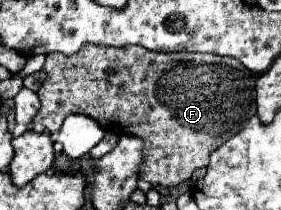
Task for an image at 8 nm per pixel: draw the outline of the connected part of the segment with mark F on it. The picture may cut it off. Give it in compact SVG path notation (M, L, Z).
M85 45L79 53L69 57L63 53L49 53L43 71L47 73L47 79L37 91L41 99L37 119L45 125L47 133L59 131L67 115L81 113L95 119L103 129L111 127L119 133L141 137L145 141L141 179L149 181L155 187L177 187L183 181L189 181L195 169L207 167L211 151L221 147L231 135L239 133L247 119L257 113L257 75L245 69L233 57L209 53L157 53L147 51L139 45L129 45L121 49L105 45Z

